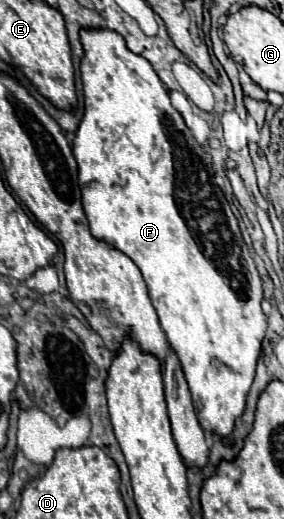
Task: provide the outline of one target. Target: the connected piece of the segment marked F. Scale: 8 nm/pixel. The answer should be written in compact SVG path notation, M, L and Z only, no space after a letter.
M80 30L80 42L84 48L84 56L80 60L80 72L82 72L82 86L84 86L84 114L82 120L76 128L74 140L72 140L72 152L74 158L78 162L78 186L80 186L80 194L82 194L82 206L86 212L86 218L90 222L90 230L96 238L106 240L108 244L112 244L114 248L122 250L128 258L132 258L132 262L140 268L152 304L158 312L160 318L160 326L166 332L166 338L170 342L170 346L174 348L174 352L178 354L190 392L192 392L192 400L194 400L194 408L196 414L200 418L200 424L204 430L210 432L218 432L218 434L230 434L234 428L234 420L236 416L242 414L244 404L246 404L246 394L252 386L252 378L254 378L254 370L256 370L256 360L260 356L260 346L262 346L262 338L266 332L266 316L260 308L262 302L262 280L260 274L250 258L248 246L242 240L236 216L230 210L228 200L224 198L222 190L214 184L214 168L212 168L212 158L206 152L204 146L200 146L194 136L192 130L186 126L182 114L172 106L170 96L166 86L162 84L160 76L154 72L152 64L146 58L140 58L138 54L132 54L132 50L128 50L124 38L120 38L120 34L116 34L114 30Z

